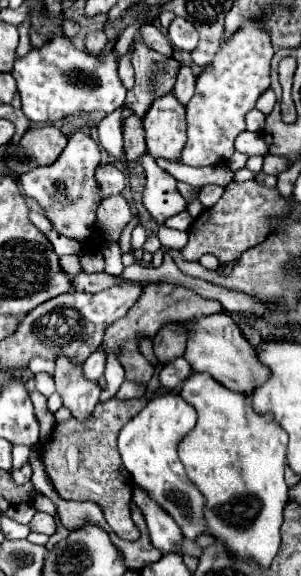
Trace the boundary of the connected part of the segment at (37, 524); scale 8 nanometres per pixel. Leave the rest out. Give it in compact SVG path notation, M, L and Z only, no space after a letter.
M35 512L33 520L29 522L29 528L31 528L31 532L41 532L41 534L51 536L51 534L55 534L57 522L55 522L53 516L49 516L45 512Z

